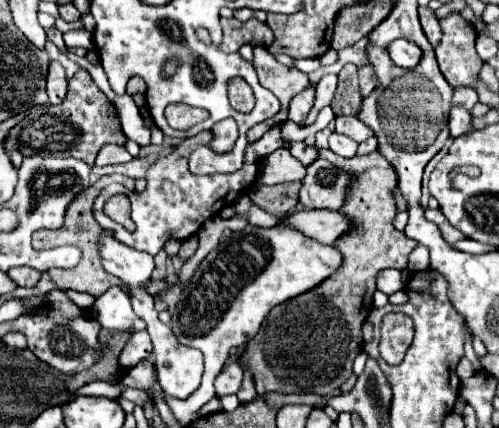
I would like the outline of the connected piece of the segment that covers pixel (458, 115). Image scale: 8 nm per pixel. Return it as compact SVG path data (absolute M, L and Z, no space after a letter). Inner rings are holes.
M452 107L450 119L448 119L448 127L450 127L450 137L452 139L464 135L470 129L470 117L472 115L464 107Z

